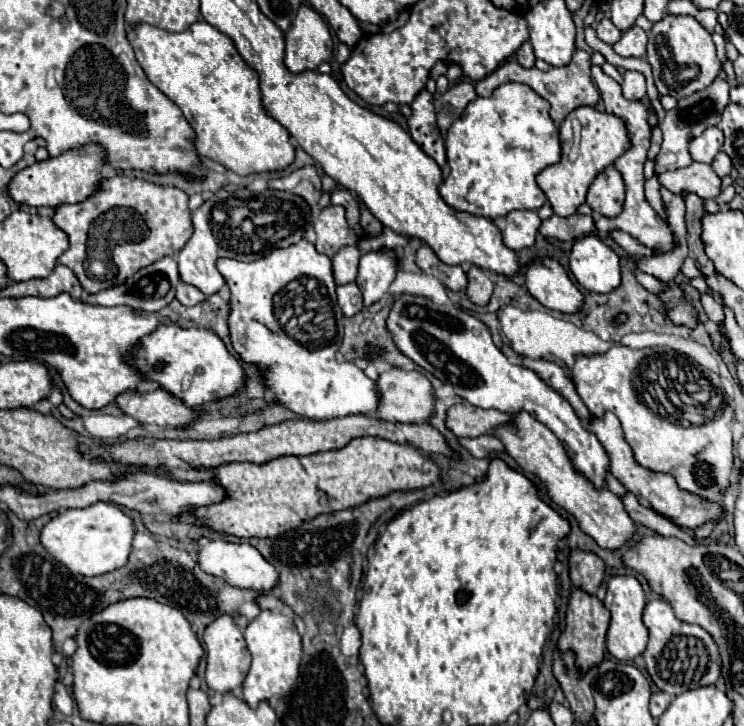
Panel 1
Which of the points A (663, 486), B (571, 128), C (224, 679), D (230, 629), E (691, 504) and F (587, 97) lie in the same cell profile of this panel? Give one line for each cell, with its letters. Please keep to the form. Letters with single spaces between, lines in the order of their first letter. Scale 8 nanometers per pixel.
A E
B
C D
F

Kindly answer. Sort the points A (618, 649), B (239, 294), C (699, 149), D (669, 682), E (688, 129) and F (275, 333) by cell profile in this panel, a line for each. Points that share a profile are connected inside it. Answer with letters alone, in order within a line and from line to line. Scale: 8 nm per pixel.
A
B F
C
D
E

